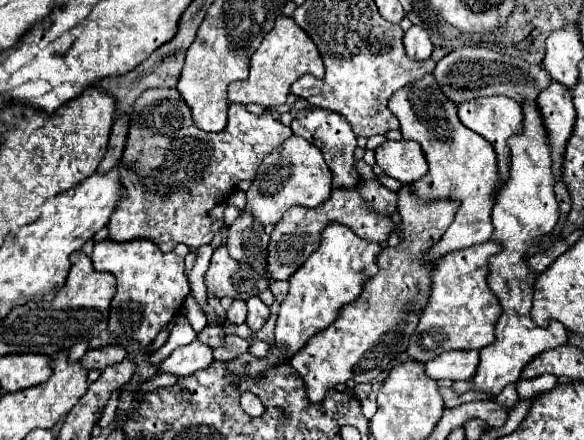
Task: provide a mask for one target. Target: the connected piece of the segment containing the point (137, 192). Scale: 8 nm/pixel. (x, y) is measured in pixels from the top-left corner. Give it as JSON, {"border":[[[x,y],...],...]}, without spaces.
{"border":[[[150,88],[146,90],[130,108],[130,132],[122,156],[122,164],[132,170],[124,170],[124,186],[126,194],[120,200],[120,206],[114,210],[108,224],[108,238],[114,242],[130,242],[130,240],[152,240],[162,252],[174,250],[178,244],[186,244],[190,248],[198,248],[212,240],[210,218],[208,212],[230,196],[238,182],[254,180],[256,170],[262,164],[264,156],[268,156],[274,148],[282,146],[292,136],[290,126],[276,120],[270,112],[256,116],[250,114],[242,104],[230,104],[228,108],[228,126],[218,134],[206,134],[204,130],[192,124],[188,106],[184,104],[180,92],[176,88]]]}

